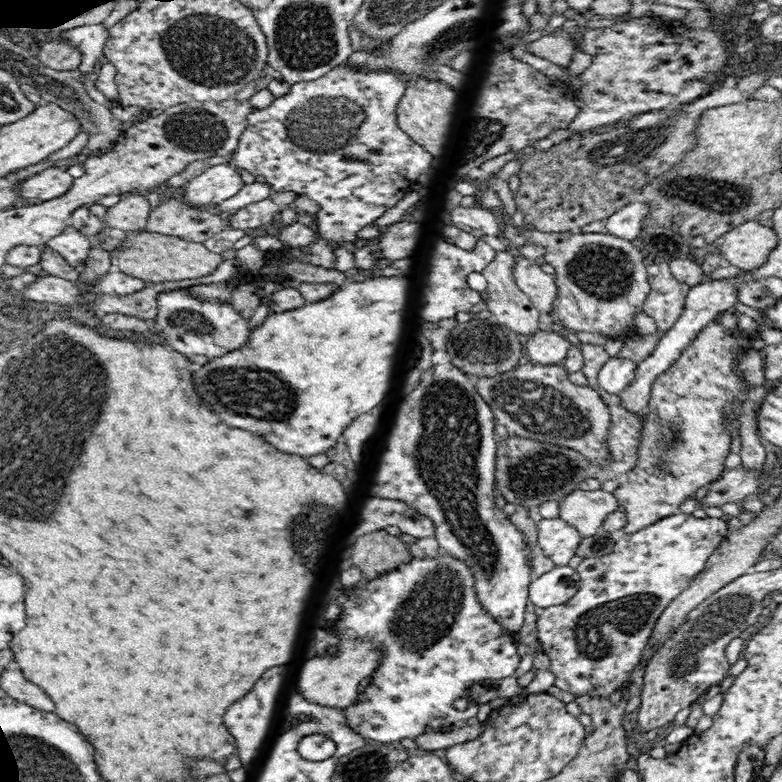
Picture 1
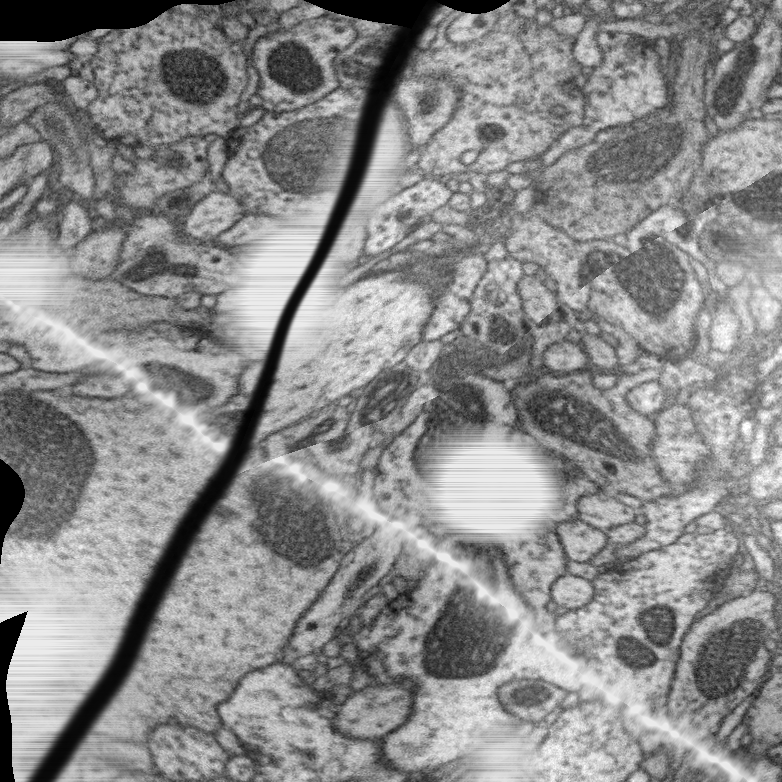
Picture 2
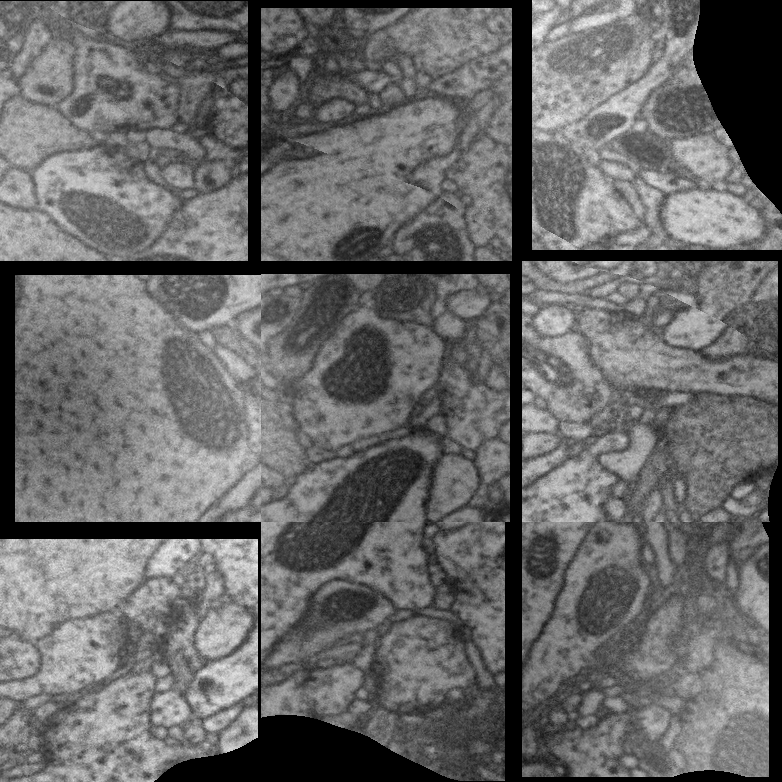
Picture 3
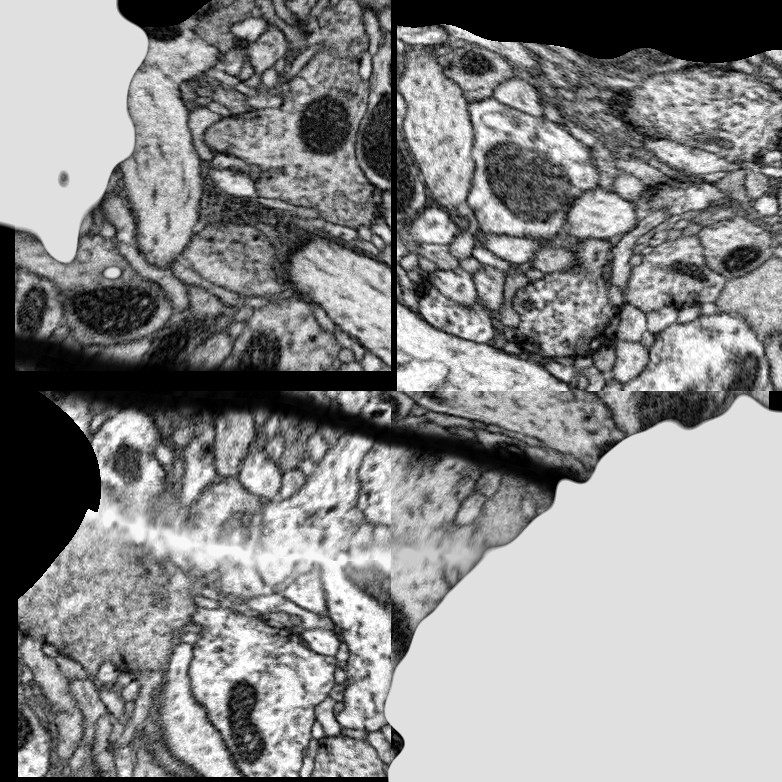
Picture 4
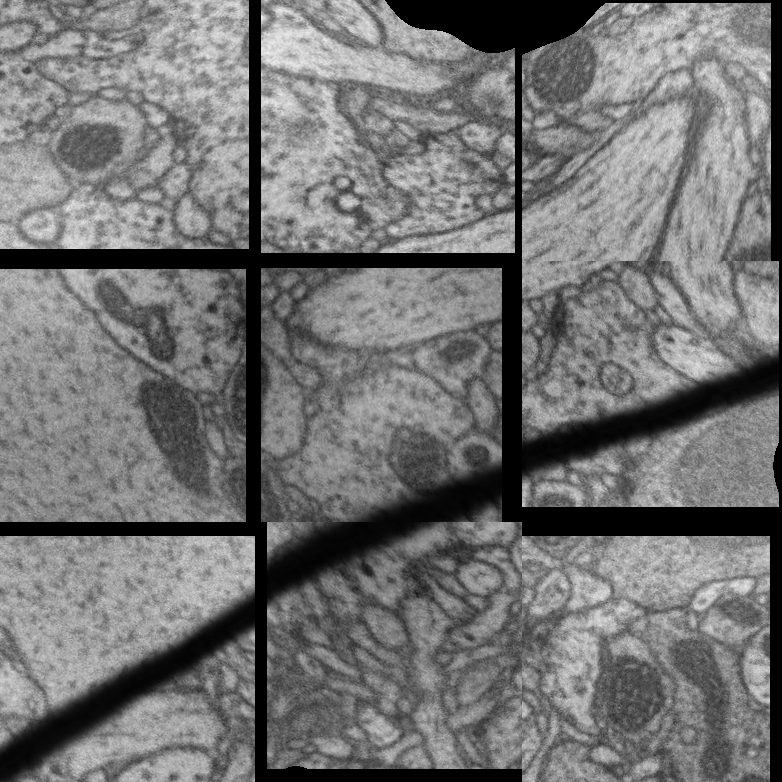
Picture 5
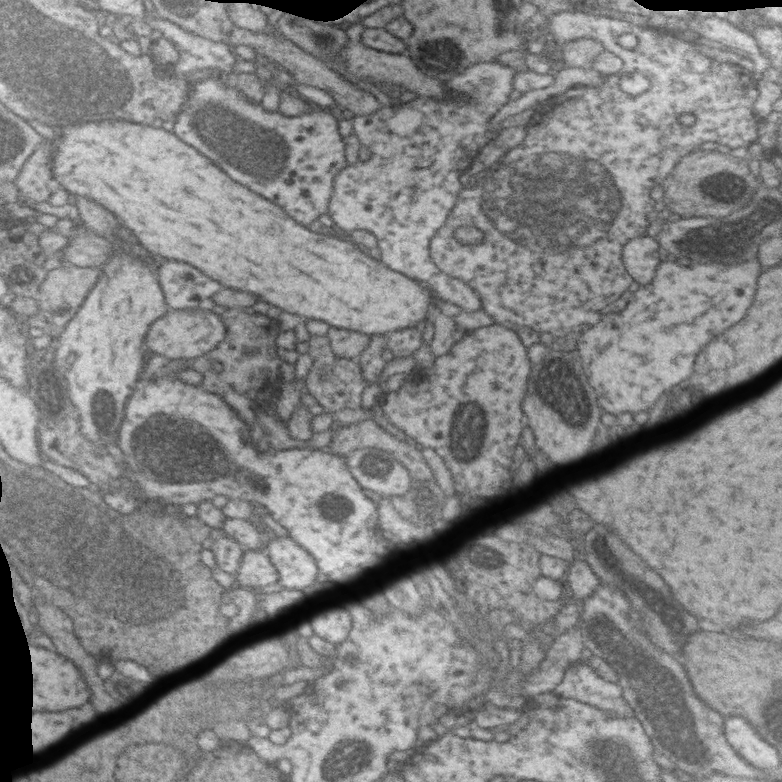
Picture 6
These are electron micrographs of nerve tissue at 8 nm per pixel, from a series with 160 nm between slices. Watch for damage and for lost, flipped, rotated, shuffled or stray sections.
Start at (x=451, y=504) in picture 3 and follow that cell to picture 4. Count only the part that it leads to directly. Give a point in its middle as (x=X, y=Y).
(x=305, y=592)

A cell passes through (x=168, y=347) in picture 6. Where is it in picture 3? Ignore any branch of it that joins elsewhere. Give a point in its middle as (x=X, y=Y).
(x=713, y=218)

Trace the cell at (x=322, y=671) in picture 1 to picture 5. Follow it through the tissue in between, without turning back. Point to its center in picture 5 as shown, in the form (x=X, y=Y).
(x=111, y=728)

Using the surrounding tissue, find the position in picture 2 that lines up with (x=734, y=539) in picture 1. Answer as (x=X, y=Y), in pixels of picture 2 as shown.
(x=752, y=553)

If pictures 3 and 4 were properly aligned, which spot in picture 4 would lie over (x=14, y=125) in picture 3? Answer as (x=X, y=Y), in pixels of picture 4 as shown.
(x=769, y=296)

